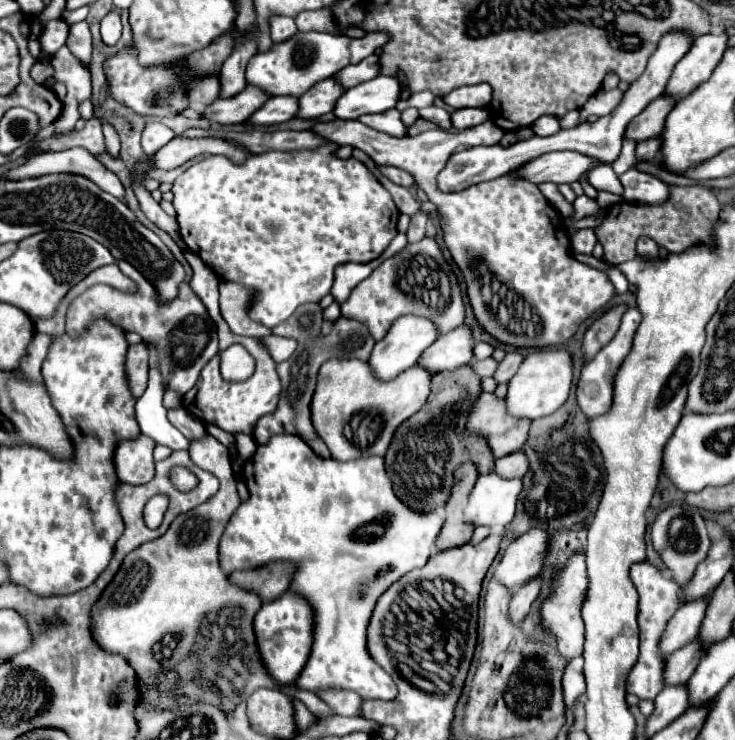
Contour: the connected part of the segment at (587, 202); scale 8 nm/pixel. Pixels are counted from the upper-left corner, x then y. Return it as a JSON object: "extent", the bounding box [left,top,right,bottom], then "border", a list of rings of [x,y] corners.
{"extent":[573,196,599,220],"border":[[[577,196],[575,202],[573,202],[573,206],[575,206],[575,216],[573,216],[573,220],[581,220],[581,218],[591,216],[591,214],[595,214],[595,212],[599,210],[597,202],[591,200],[591,198],[587,198],[587,196]]]}

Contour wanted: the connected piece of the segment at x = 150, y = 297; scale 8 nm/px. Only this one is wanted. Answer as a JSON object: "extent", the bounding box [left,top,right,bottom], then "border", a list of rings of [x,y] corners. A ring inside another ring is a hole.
{"extent":[65,260,219,394],"border":[[[121,260],[117,264],[121,272],[137,284],[137,292],[131,294],[131,292],[111,288],[107,284],[93,284],[69,304],[67,318],[65,318],[69,336],[81,334],[97,318],[109,318],[111,322],[119,324],[127,332],[141,334],[143,340],[157,340],[163,384],[167,388],[177,390],[179,394],[189,392],[195,386],[197,376],[203,370],[203,366],[219,352],[217,350],[217,326],[211,322],[205,310],[205,304],[191,290],[191,286],[183,282],[179,288],[179,298],[175,298],[167,306],[161,306],[157,304],[155,288],[149,286],[149,282],[129,262]]]}

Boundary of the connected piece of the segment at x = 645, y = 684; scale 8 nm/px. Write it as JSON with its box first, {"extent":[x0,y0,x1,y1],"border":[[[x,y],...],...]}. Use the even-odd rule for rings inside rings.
{"extent":[627,562,681,700],"border":[[[637,562],[631,566],[631,582],[635,584],[639,595],[638,603],[638,624],[639,624],[639,660],[633,666],[629,678],[627,678],[627,692],[639,696],[641,700],[653,700],[665,686],[663,674],[665,674],[665,662],[667,658],[661,654],[659,650],[659,640],[661,634],[665,632],[667,622],[673,618],[673,614],[677,612],[677,608],[681,606],[681,602],[677,602],[677,594],[681,594],[679,586],[675,586],[675,582],[663,578],[663,574],[647,564],[647,562]]]}

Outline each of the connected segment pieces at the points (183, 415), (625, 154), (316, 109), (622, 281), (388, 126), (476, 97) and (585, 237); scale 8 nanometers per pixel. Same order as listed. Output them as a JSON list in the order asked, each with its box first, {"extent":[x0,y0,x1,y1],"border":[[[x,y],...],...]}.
[{"extent":[167,408,205,440],"border":[[[185,408],[169,410],[169,412],[167,412],[167,420],[169,420],[177,430],[181,430],[187,440],[195,440],[195,438],[205,436],[205,426],[203,426],[203,422],[199,422],[195,416],[191,416]]]},{"extent":[613,138,638,174],"border":[[[623,138],[622,141],[622,150],[621,150],[621,158],[613,164],[613,170],[615,170],[615,174],[623,174],[623,172],[627,172],[629,168],[633,168],[633,166],[638,162],[635,155],[636,143],[629,138]]]},{"extent":[299,78,345,120],"border":[[[325,78],[325,82],[317,82],[299,98],[299,118],[315,120],[335,108],[335,102],[345,90],[333,82],[333,78]]]},{"extent":[605,264,629,294],"border":[[[609,264],[609,268],[605,270],[605,274],[607,274],[607,278],[613,282],[613,286],[615,286],[615,290],[617,290],[619,294],[627,292],[627,288],[629,288],[629,282],[627,282],[625,274],[623,274],[623,272],[617,268],[617,264]]]},{"extent":[359,108,407,136],"border":[[[395,108],[381,112],[381,114],[365,114],[359,118],[359,122],[365,122],[365,126],[369,126],[373,130],[381,130],[389,136],[405,136],[407,134],[407,126],[401,122],[401,114]]]},{"extent":[443,84,491,108],"border":[[[487,84],[463,86],[443,96],[443,102],[451,108],[487,108],[491,102],[491,88]]]},{"extent":[571,228,597,254],"border":[[[591,228],[579,230],[579,232],[571,238],[573,250],[575,250],[575,252],[581,252],[581,254],[591,254],[595,242],[597,242],[597,238],[595,238],[595,232],[593,232]]]}]

